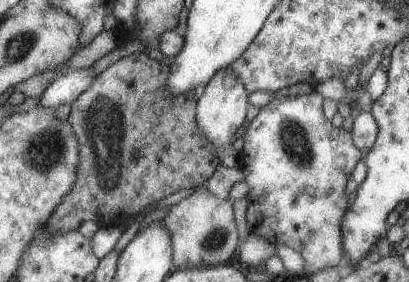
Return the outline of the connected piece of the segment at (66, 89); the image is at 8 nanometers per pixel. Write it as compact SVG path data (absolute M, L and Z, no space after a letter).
M91 67L82 70L69 69L46 87L40 98L40 104L55 111L60 105L71 105L88 86L94 82L94 70Z

